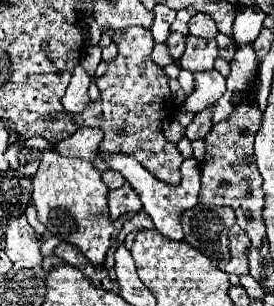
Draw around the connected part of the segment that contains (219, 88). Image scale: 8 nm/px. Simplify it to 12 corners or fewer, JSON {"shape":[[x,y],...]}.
{"shape":[[217,70],[197,72],[181,110],[195,114],[225,94]]}

